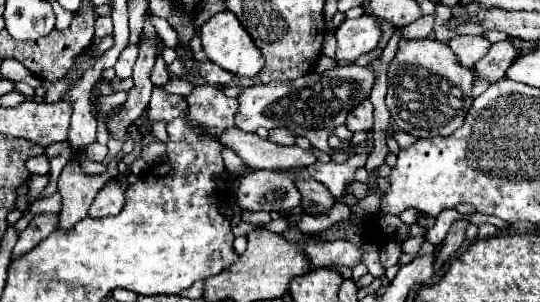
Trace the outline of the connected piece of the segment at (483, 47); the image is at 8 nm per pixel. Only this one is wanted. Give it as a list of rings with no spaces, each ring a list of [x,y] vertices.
[[[472,35],[454,37],[454,39],[450,39],[448,45],[454,51],[458,63],[462,67],[468,67],[468,69],[472,69],[474,63],[478,59],[482,59],[488,53],[488,49],[490,49],[490,41],[484,39],[482,35],[476,35],[476,37],[472,37]]]

